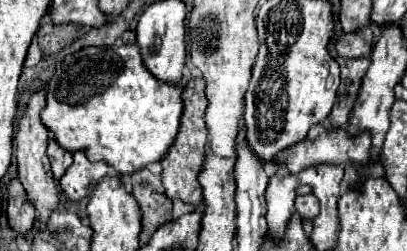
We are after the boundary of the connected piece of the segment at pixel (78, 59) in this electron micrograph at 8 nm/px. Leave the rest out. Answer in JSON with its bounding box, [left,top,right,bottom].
[40,45,182,175]

